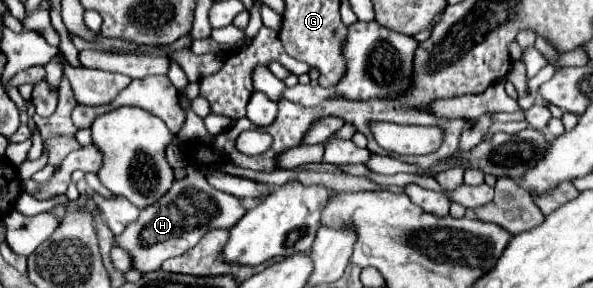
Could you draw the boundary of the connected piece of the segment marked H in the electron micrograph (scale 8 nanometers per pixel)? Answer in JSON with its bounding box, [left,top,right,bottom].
[116,164,246,272]

